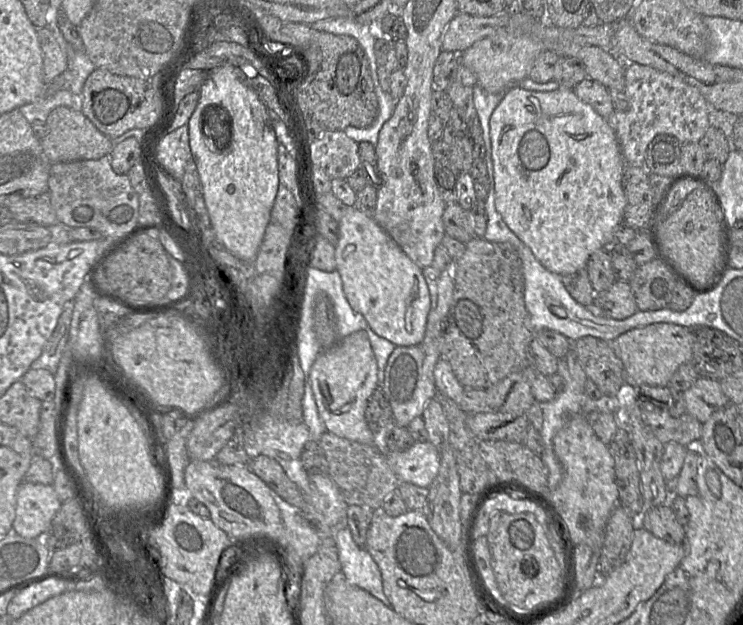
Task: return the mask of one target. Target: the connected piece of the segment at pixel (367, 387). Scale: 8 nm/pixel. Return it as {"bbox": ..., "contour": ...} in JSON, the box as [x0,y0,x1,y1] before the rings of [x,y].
{"bbox":[310,331,379,445],"contour":[[[364,331],[354,332],[339,339],[331,348],[322,350],[311,367],[310,382],[319,416],[328,432],[362,444],[377,445],[378,437],[369,429],[364,418],[368,398],[376,388],[379,388],[376,358]]]}

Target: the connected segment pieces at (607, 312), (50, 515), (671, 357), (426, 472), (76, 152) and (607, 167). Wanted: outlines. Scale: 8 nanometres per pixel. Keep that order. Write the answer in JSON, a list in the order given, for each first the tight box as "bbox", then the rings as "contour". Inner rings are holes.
[{"bbox":[596,281,638,320],"contour":[[[615,281],[606,292],[596,296],[605,317],[624,320],[638,311],[635,297],[627,281]]]},{"bbox":[12,483,61,539],"contour":[[[21,483],[12,533],[26,539],[42,539],[61,504],[52,485]]]},{"bbox":[608,323,693,387],"contour":[[[654,323],[627,331],[608,341],[624,367],[625,387],[669,386],[675,371],[684,363],[692,363],[693,330],[687,327]]]},{"bbox":[383,441,440,488],"contour":[[[430,441],[414,442],[407,450],[383,455],[400,482],[422,488],[431,485],[440,468],[440,450]]]},{"bbox":[41,106,114,164],"contour":[[[59,106],[48,115],[46,124],[48,125],[48,134],[41,139],[41,146],[45,157],[52,164],[100,159],[110,155],[114,147],[111,139],[101,133],[81,111]]]},{"bbox":[490,87,626,276],"contour":[[[513,87],[503,94],[503,99],[490,117],[490,139],[494,170],[495,207],[508,228],[532,251],[536,259],[550,272],[564,276],[586,268],[589,257],[598,249],[609,248],[614,243],[614,232],[623,222],[626,197],[622,177],[626,163],[622,157],[616,134],[607,119],[583,102],[573,88],[559,87],[548,92],[531,91]]]}]

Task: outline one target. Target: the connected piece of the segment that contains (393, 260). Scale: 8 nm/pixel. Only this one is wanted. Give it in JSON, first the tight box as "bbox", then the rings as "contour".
{"bbox":[335,207,431,347],"contour":[[[355,207],[348,209],[339,222],[335,260],[351,308],[365,318],[377,335],[396,346],[409,347],[421,343],[431,306],[422,269],[401,250],[373,217]]]}

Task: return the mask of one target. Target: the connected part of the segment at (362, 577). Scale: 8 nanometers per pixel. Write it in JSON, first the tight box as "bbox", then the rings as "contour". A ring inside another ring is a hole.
{"bbox":[332,525,390,606],"contour":[[[346,525],[337,528],[332,534],[341,565],[341,572],[345,575],[347,581],[362,590],[370,593],[380,600],[384,605],[390,606],[390,602],[383,592],[382,577],[378,565],[373,560],[369,552],[364,547],[358,546],[352,539],[351,532]]]}

